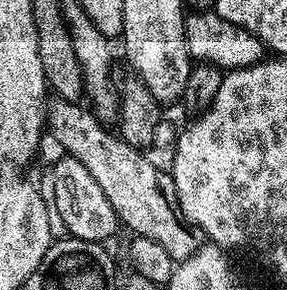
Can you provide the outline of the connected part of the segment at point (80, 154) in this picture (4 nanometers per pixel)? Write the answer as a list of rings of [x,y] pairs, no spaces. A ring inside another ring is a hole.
[[[60,98],[54,99],[54,101],[54,104],[52,101],[47,108],[48,135],[51,134],[57,139],[58,146],[62,148],[60,151],[64,155],[74,156],[76,160],[83,162],[83,166],[87,166],[87,170],[91,170],[91,178],[95,178],[95,182],[99,182],[99,187],[103,189],[103,194],[107,194],[107,202],[111,202],[118,221],[124,227],[126,224],[133,236],[151,238],[151,242],[163,246],[163,250],[167,250],[167,254],[171,254],[174,262],[187,260],[194,256],[199,247],[199,240],[194,229],[183,219],[181,210],[177,206],[175,182],[172,175],[166,169],[164,172],[163,169],[156,168],[145,157],[144,151],[131,146],[126,140],[118,138],[114,133],[114,137],[109,132],[105,132],[101,136],[102,121],[98,120],[88,107],[85,107],[86,109],[80,108],[82,106],[80,103]]]

